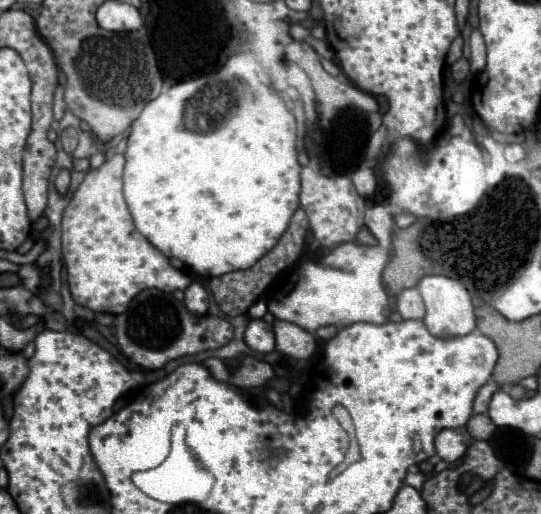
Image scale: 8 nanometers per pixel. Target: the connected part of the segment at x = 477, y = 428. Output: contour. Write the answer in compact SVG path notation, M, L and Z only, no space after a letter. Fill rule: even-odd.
M472 415L466 427L474 439L484 439L484 441L488 441L496 431L496 425L488 415Z

